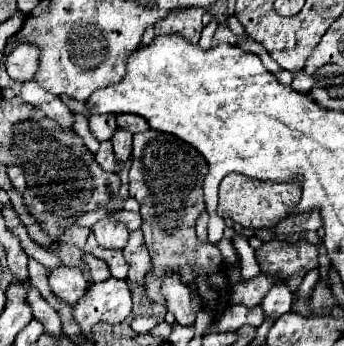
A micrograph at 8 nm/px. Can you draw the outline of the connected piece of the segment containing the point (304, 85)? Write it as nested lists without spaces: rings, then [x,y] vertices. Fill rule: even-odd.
[[[302,71],[302,75],[294,75],[294,81],[292,81],[292,87],[296,89],[296,91],[302,91],[302,93],[308,93],[312,87],[316,85],[316,81],[312,79],[312,75],[308,75],[308,73],[304,73]]]

